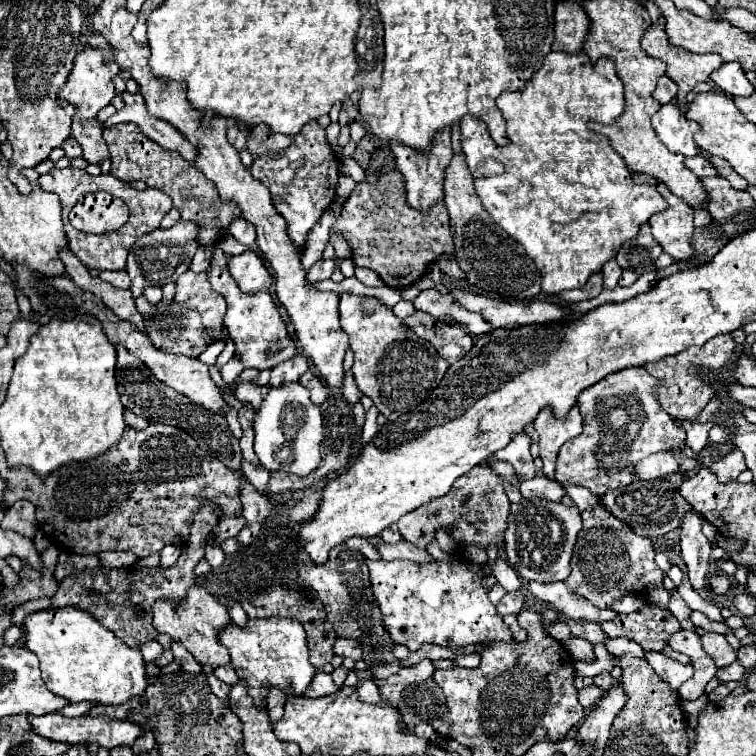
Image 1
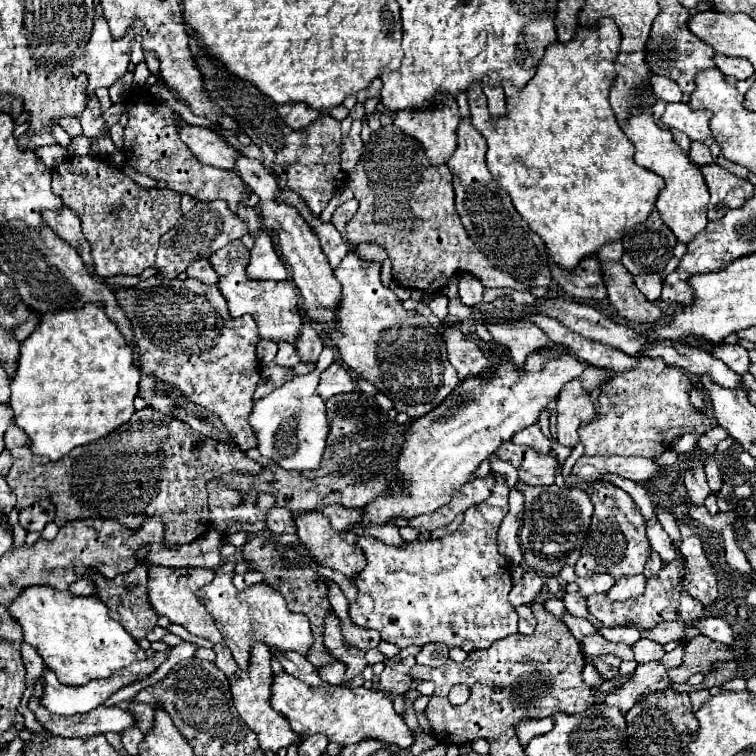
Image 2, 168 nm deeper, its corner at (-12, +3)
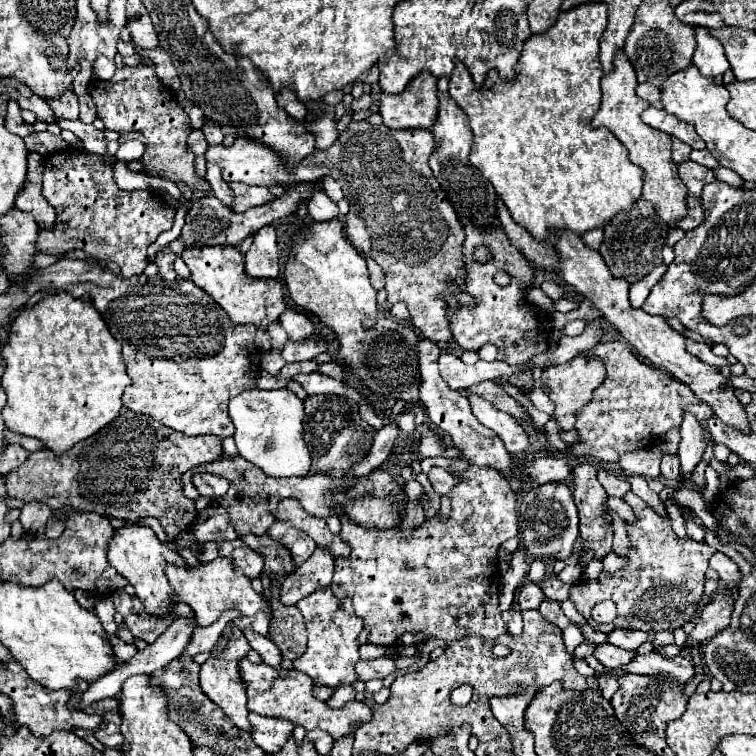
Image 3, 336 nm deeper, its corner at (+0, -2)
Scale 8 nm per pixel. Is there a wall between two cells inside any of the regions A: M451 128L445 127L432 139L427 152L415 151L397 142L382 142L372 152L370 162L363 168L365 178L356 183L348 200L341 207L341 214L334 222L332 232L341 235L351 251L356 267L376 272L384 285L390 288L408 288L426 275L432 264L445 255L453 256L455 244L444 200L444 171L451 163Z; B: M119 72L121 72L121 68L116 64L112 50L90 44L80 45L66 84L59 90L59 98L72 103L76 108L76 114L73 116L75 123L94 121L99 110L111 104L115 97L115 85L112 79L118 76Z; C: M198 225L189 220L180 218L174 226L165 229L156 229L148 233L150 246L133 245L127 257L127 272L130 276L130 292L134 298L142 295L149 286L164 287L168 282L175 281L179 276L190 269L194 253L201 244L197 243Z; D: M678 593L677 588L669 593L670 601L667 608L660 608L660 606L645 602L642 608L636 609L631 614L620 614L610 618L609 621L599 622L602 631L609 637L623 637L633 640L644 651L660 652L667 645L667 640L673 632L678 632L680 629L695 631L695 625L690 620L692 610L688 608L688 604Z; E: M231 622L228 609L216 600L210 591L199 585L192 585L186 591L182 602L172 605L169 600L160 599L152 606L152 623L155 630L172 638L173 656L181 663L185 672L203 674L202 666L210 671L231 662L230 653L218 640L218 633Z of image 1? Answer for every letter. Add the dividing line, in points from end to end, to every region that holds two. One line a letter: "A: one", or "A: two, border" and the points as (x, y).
A: two, border (389, 142), (396, 169), (404, 181), (407, 203), (416, 210), (429, 210), (442, 201)
B: one
C: one
D: two, border (667, 607), (678, 620), (681, 628)
E: two, border (172, 639), (176, 639), (201, 666)

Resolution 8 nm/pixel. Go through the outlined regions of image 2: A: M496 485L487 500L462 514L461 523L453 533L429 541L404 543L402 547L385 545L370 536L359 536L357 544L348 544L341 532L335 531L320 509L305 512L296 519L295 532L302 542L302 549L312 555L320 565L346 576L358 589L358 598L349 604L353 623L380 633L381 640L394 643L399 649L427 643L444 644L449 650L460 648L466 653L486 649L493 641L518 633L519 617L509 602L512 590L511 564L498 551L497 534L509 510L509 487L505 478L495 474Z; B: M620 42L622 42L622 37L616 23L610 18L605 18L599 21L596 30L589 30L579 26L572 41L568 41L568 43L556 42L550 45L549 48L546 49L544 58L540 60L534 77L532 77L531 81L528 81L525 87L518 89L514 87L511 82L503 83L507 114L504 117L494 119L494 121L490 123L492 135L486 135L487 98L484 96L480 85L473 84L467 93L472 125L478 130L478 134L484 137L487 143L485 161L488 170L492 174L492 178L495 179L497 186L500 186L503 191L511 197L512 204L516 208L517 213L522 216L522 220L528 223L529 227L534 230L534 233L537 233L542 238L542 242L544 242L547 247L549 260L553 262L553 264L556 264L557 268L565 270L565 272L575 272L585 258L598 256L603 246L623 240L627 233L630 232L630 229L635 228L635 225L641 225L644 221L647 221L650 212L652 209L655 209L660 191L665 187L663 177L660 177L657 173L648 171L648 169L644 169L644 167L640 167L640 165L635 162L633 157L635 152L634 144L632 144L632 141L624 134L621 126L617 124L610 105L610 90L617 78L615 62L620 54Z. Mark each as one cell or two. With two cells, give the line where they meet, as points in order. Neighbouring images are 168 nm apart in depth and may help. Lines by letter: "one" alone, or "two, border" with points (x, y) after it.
A: two, border (357, 543), (357, 546), (363, 552), (366, 563), (357, 573), (354, 580), (355, 583)
B: one

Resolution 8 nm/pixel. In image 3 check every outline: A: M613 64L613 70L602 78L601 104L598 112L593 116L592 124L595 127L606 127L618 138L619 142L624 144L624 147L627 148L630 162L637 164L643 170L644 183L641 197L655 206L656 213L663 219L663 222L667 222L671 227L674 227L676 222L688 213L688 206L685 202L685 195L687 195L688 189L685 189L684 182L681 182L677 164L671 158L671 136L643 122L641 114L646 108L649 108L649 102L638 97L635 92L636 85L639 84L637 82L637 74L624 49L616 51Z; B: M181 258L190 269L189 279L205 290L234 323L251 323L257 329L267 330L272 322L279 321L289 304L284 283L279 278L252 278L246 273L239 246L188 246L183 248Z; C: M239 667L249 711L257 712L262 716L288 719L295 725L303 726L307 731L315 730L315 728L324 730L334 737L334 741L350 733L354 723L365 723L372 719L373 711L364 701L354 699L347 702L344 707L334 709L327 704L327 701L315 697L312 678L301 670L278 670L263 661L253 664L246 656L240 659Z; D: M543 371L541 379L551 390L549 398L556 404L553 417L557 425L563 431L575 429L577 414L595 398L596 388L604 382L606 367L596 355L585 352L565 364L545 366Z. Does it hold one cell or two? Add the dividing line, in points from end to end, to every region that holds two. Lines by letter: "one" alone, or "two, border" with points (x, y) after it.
A: one
B: one
C: one
D: one

